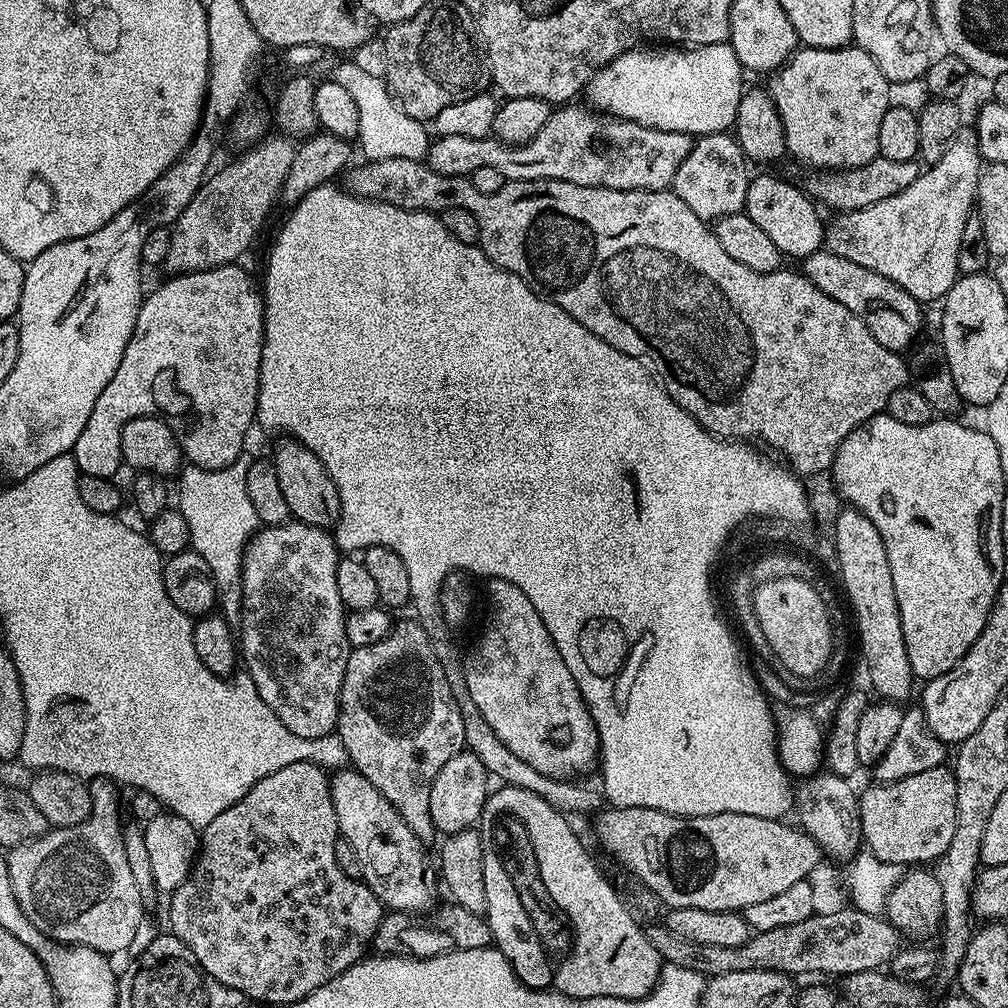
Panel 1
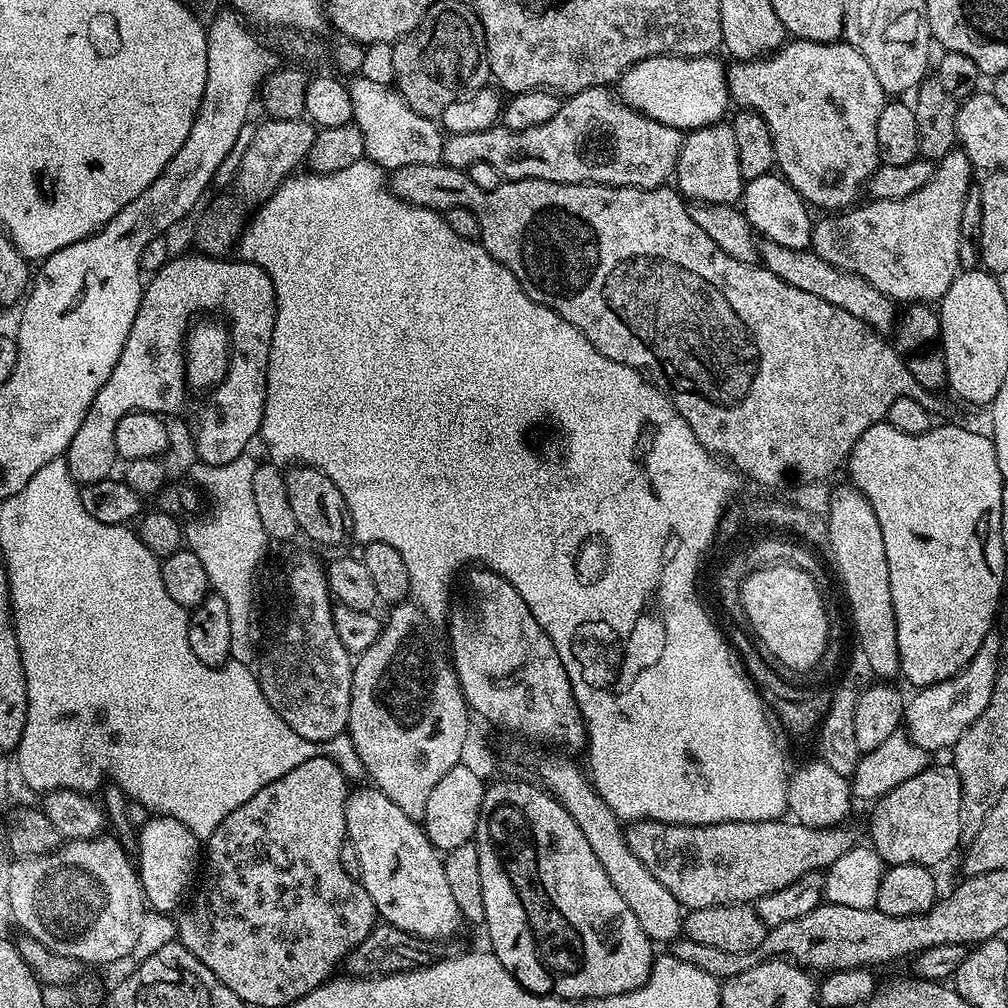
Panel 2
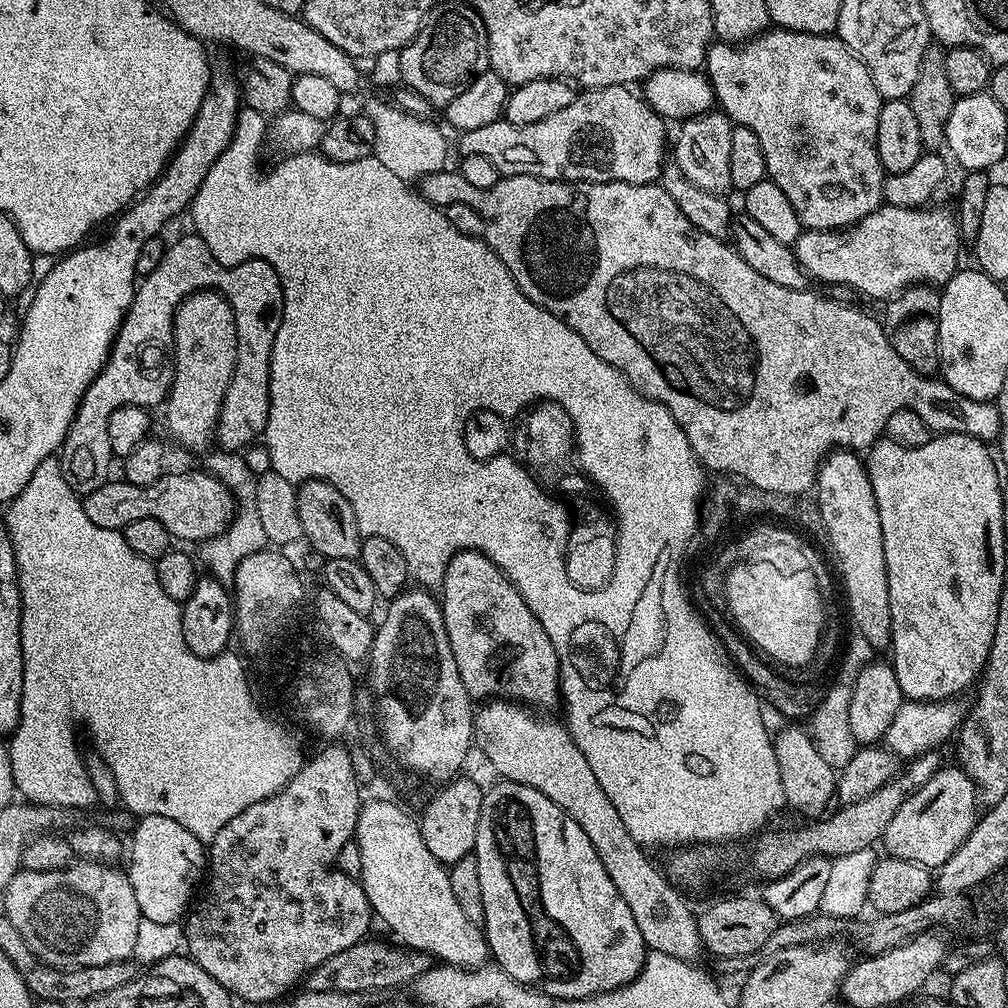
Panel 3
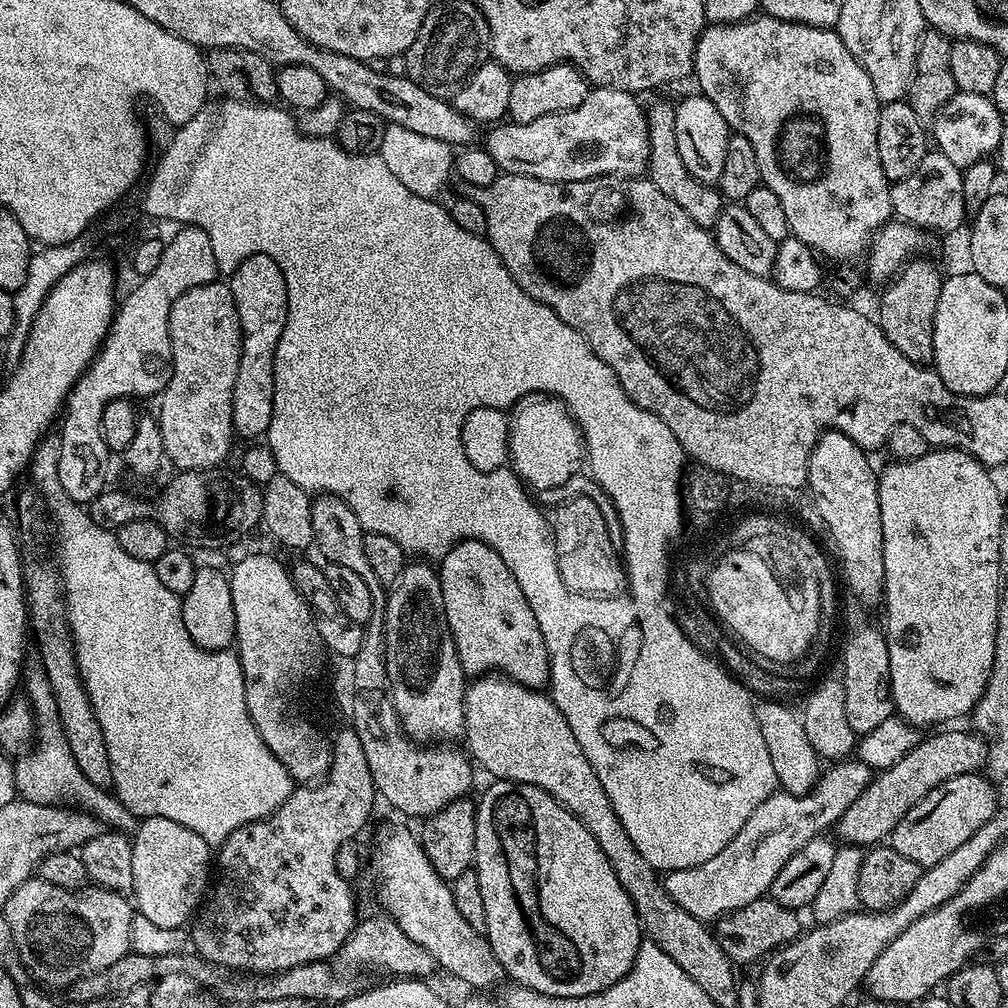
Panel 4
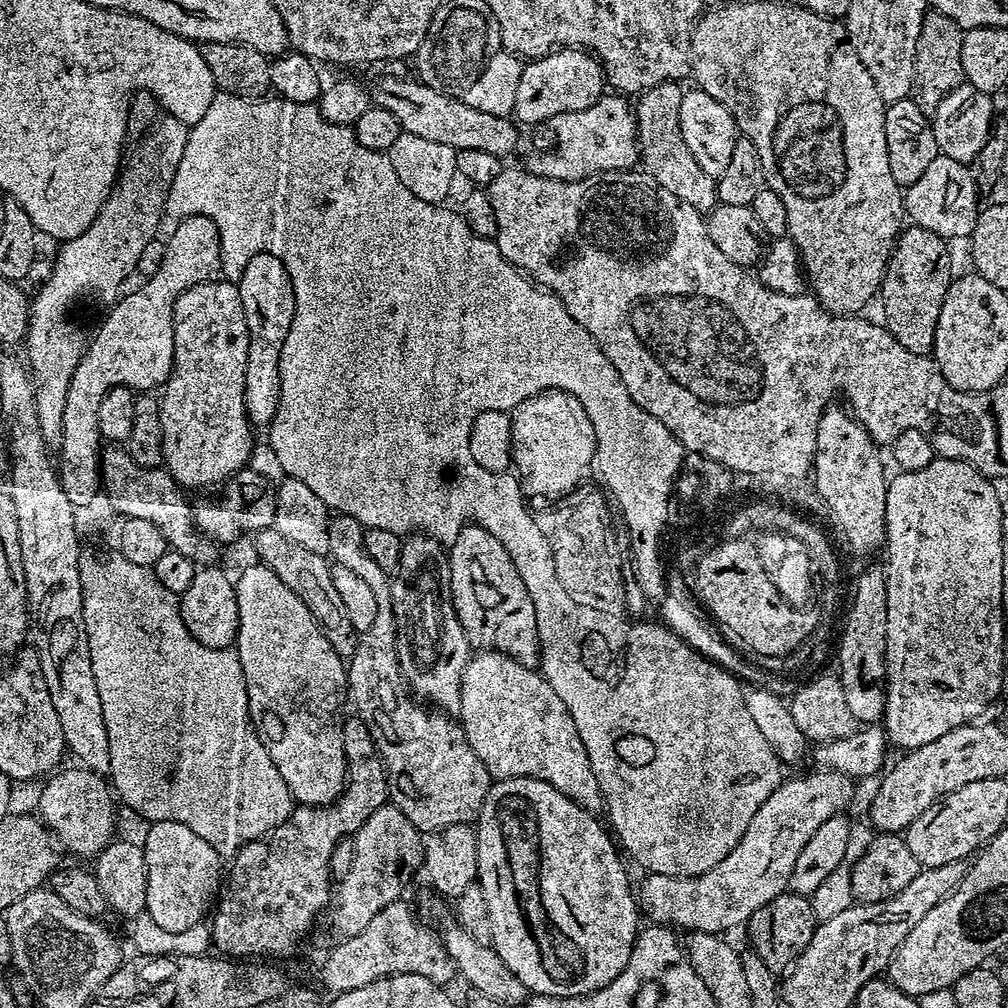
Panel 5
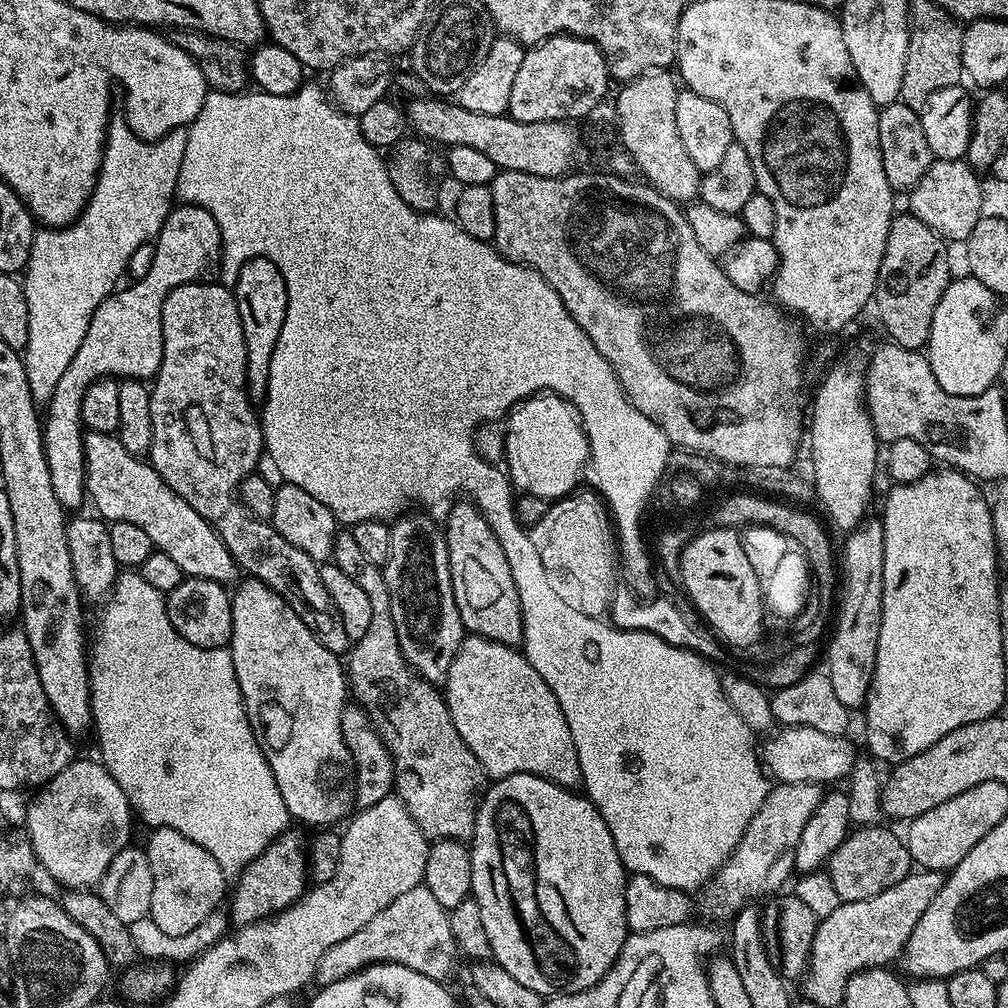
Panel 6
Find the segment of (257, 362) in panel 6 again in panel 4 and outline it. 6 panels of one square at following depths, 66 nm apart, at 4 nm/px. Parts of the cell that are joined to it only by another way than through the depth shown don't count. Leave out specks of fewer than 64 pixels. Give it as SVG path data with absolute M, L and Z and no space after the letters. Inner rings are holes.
M259 252L246 258L241 264L231 269L230 287L234 294L234 306L238 306L238 318L242 330L242 348L264 348L264 344L272 344L278 350L278 338L282 338L282 330L286 326L288 313L288 291L286 278L282 278L282 270L274 258Z

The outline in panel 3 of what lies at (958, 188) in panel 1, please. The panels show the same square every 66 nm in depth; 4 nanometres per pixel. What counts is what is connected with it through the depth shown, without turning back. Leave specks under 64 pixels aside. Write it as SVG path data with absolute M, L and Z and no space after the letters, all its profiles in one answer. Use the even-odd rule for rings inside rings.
M881 203L851 228L801 231L794 245L797 265L805 277L813 276L824 284L848 283L862 295L881 302L914 284L943 286L958 270L962 241L955 215L949 209L935 208L899 208Z

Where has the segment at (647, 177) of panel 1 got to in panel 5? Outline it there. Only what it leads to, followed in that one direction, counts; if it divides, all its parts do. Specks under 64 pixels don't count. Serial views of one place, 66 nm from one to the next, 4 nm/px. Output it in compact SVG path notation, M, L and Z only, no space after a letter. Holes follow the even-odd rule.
M604 94L594 106L586 106L586 110L574 110L550 118L546 128L552 132L544 136L545 148L536 148L529 154L527 171L551 180L581 180L599 172L631 169L638 160L636 114L633 105L624 100L627 99L620 94Z

